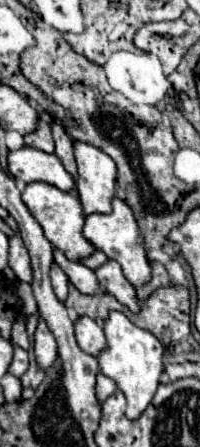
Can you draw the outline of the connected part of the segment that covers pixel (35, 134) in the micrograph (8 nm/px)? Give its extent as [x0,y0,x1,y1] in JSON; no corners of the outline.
[25,118,53,152]

